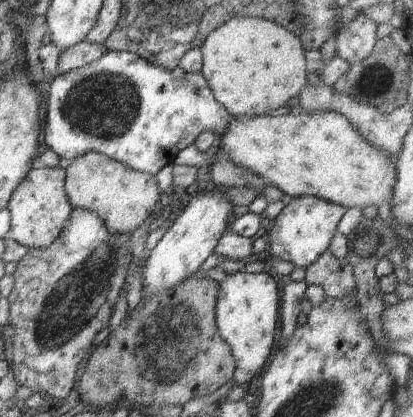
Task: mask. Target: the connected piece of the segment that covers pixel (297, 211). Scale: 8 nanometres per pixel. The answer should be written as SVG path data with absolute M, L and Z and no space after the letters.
M299 196L283 207L279 216L266 235L267 249L270 251L270 259L274 258L291 262L294 268L307 268L317 262L317 258L329 250L329 244L333 236L338 232L337 226L347 208L327 202L317 196Z

